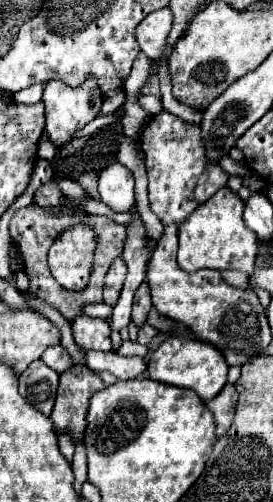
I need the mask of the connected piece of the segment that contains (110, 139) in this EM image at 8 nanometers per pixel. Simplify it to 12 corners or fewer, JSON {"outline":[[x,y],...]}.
{"outline":[[120,122],[58,148],[54,176],[94,200],[98,176],[116,162]]}

